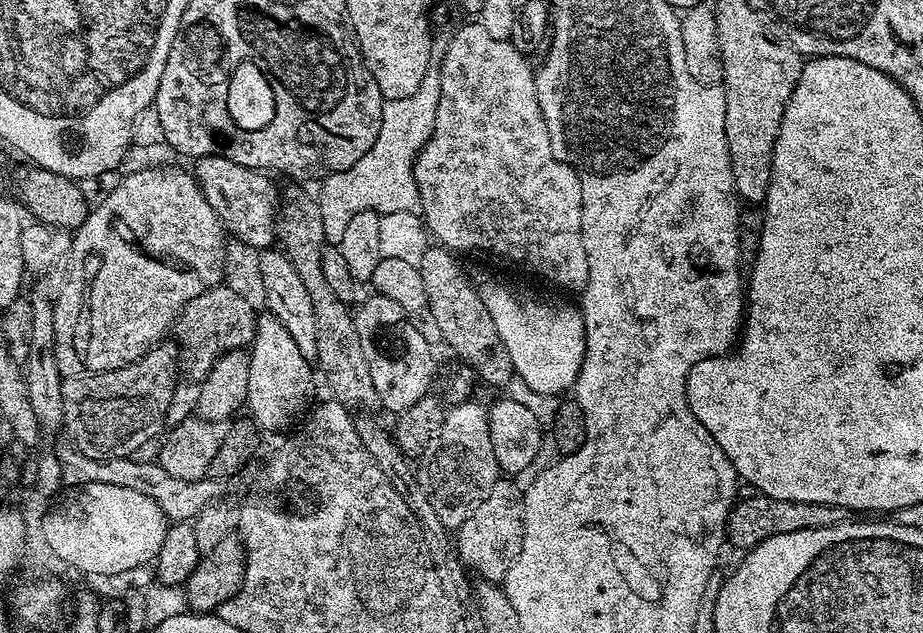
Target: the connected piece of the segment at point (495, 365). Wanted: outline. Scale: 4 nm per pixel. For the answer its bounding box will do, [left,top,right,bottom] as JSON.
[418,246,514,389]

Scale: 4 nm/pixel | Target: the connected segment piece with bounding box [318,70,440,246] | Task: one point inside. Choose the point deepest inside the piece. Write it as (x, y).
(382, 181)

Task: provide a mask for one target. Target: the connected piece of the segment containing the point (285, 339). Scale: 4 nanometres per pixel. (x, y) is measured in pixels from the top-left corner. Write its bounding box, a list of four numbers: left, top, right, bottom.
[247,314,313,433]

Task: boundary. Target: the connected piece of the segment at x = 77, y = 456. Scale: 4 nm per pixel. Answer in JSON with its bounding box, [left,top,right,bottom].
[59,446,225,522]

